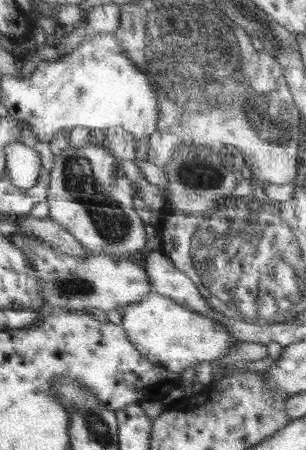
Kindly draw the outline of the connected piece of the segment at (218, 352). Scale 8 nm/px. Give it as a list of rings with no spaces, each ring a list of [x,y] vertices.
[[[151,292],[139,302],[124,307],[121,328],[134,347],[152,364],[171,372],[182,372],[200,362],[225,358],[230,348],[238,343],[223,324],[199,313],[177,304],[172,298]]]

